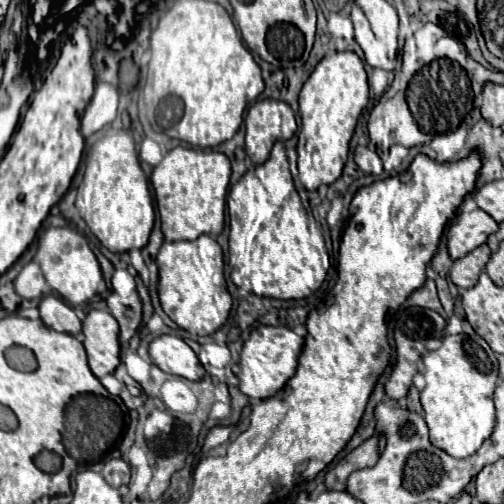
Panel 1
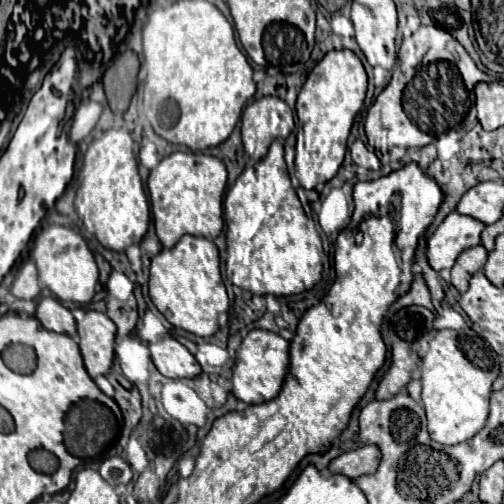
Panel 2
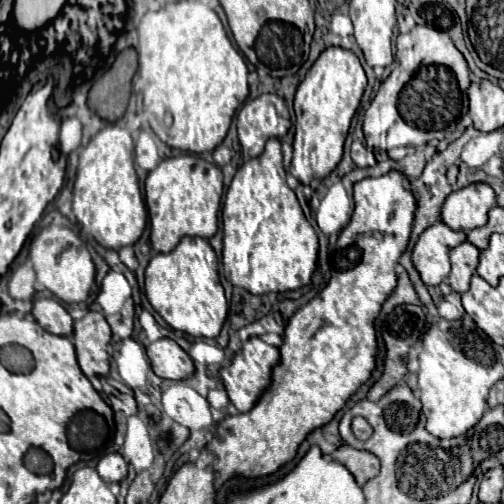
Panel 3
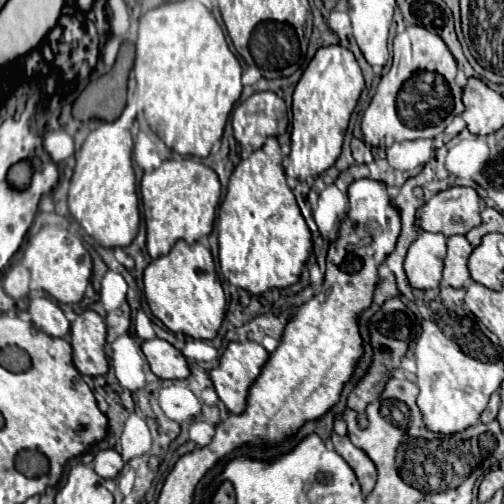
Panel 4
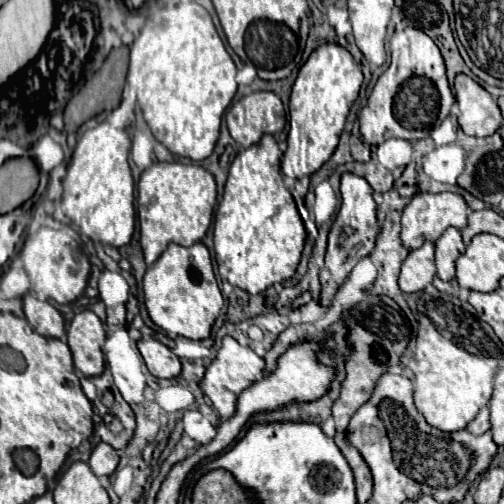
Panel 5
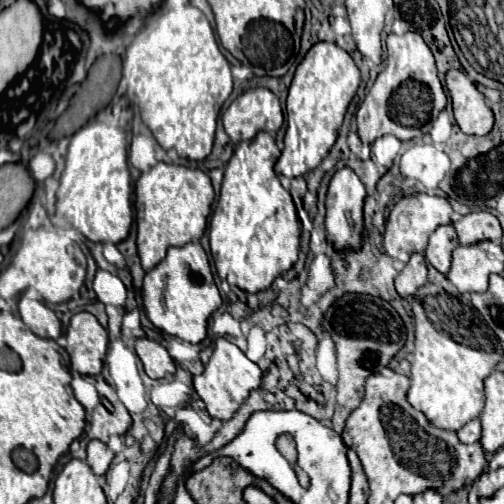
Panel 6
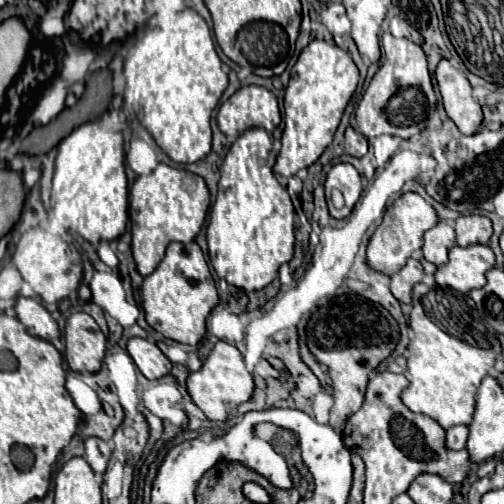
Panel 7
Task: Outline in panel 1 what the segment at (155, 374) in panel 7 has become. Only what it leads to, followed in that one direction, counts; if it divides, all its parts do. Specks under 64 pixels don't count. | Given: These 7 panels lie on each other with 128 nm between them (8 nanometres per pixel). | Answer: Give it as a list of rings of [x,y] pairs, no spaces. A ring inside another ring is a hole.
[[[178,336],[154,338],[150,344],[150,356],[160,370],[186,380],[200,380],[206,374],[194,350]]]

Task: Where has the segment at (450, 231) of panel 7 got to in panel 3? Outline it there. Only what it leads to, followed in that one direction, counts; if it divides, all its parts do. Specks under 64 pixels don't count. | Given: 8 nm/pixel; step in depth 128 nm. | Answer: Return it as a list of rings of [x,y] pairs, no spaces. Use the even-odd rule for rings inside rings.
[[[462,242],[460,246],[452,248],[452,252],[450,252],[452,270],[450,270],[448,282],[454,292],[464,294],[470,288],[470,278],[478,266],[478,254],[480,254],[480,250],[470,242]]]

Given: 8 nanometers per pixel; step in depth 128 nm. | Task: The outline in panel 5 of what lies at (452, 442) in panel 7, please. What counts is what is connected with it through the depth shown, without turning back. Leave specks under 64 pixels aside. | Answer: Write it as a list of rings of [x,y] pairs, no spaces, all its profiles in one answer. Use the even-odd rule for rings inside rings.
[[[484,406],[478,412],[478,416],[468,424],[468,430],[472,434],[484,434],[488,428],[490,428],[490,410],[488,410],[488,406]]]

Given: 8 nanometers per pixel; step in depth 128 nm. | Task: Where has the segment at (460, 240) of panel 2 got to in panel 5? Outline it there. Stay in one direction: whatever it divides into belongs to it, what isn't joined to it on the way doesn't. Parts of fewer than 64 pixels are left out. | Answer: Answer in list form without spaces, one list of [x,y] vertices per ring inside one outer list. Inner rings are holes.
[[[426,242],[424,246],[410,250],[408,258],[402,264],[398,284],[402,292],[420,292],[428,284],[432,284],[434,276],[436,276],[434,242]]]

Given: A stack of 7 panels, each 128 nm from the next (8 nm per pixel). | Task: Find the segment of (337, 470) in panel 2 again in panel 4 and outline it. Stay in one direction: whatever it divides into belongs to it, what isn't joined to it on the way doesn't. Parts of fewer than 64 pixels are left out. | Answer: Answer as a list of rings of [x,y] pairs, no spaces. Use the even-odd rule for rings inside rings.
[[[332,434],[332,444],[334,450],[348,462],[348,466],[354,470],[354,474],[358,476],[358,482],[362,486],[362,494],[368,496],[376,484],[376,466],[374,462],[368,458],[368,454],[360,448],[356,448],[348,436],[338,436]]]

